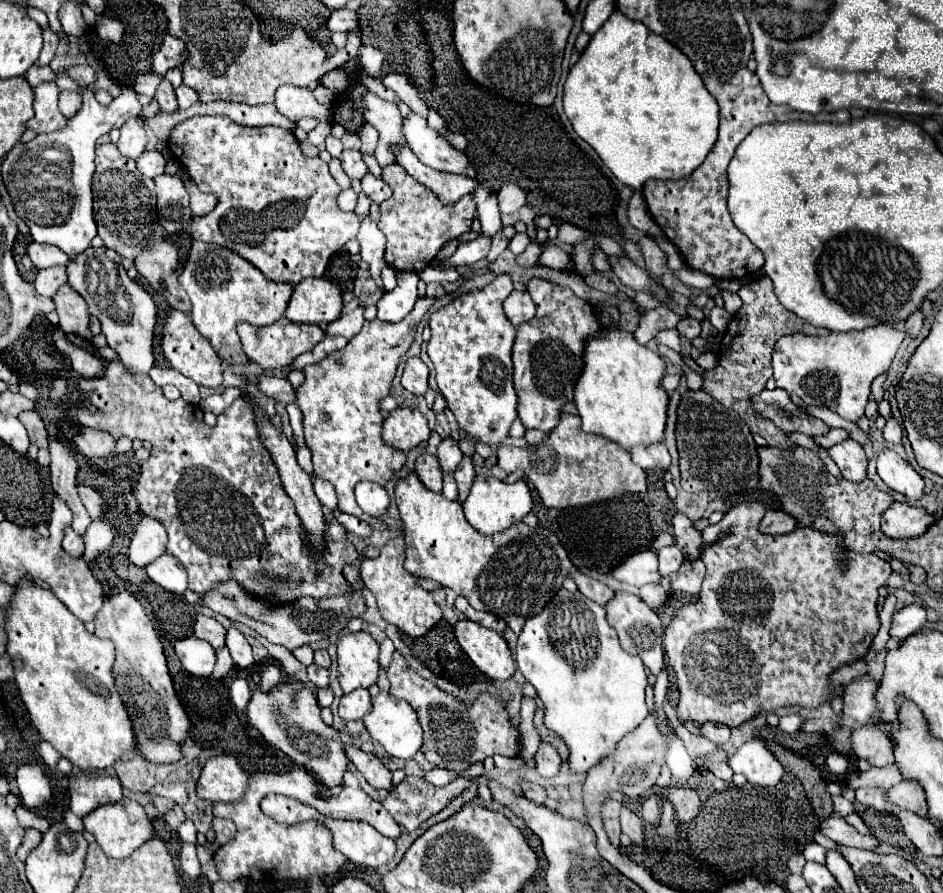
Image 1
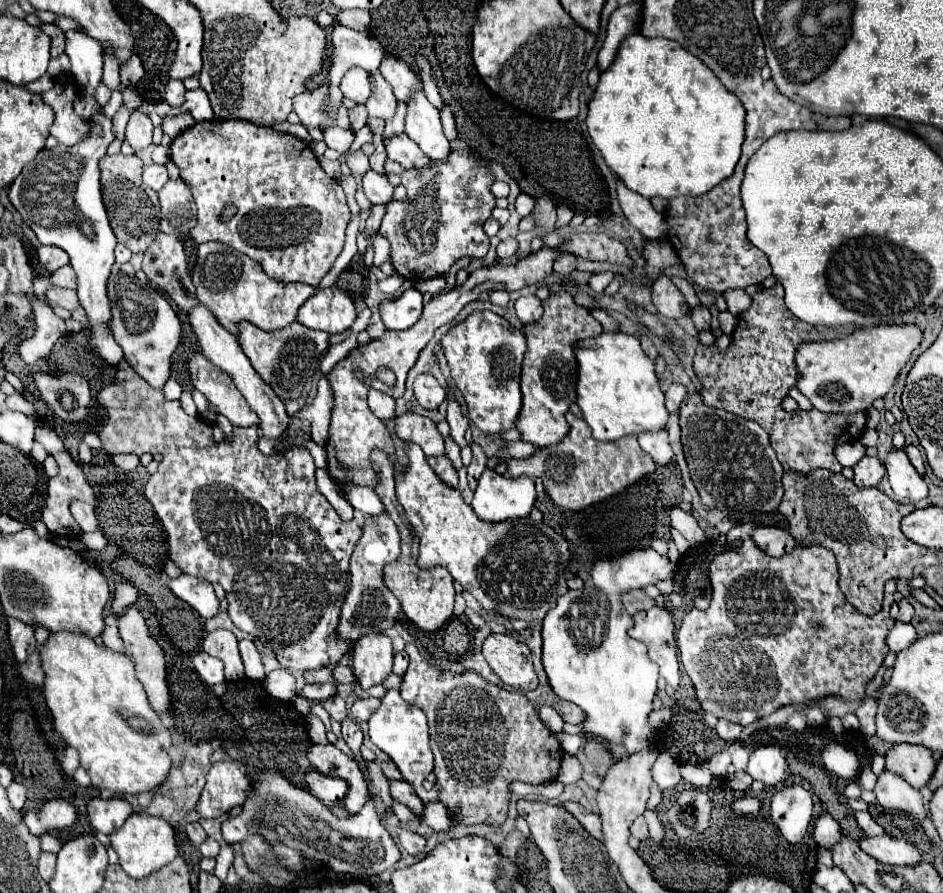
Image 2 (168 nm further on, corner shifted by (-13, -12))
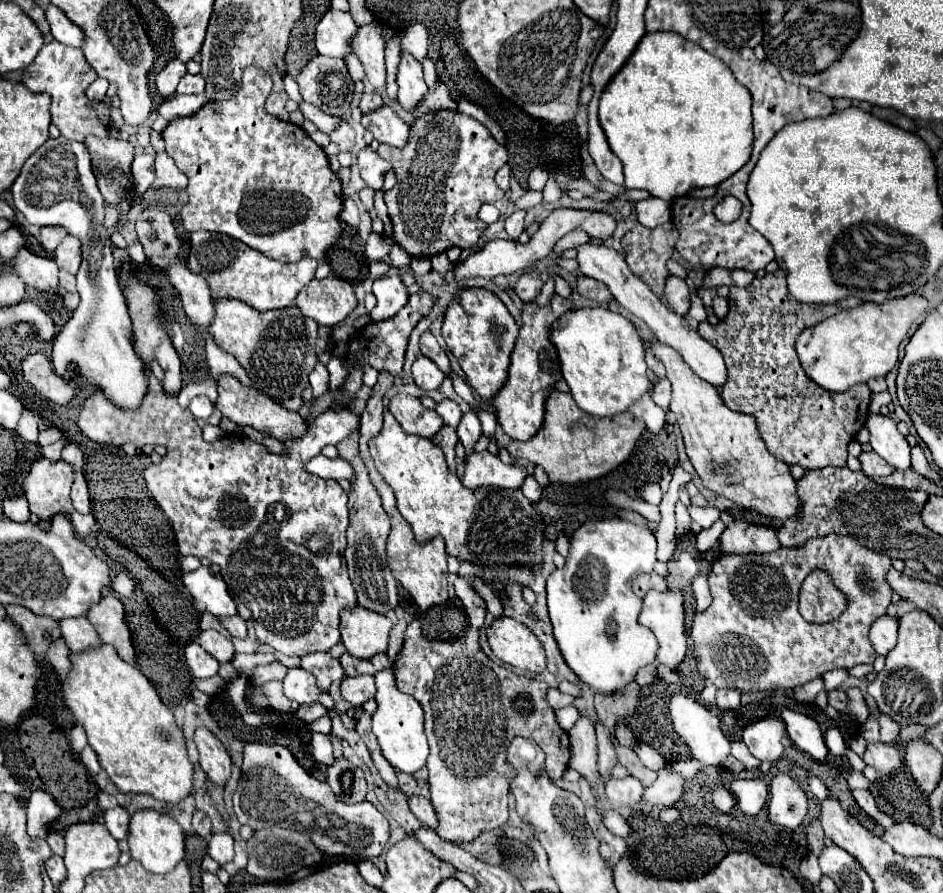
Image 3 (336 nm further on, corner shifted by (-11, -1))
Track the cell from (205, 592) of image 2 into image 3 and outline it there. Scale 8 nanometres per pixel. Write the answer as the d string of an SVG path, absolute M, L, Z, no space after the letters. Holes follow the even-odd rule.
M200 566L194 572L182 574L182 582L186 590L194 596L194 600L204 604L210 614L214 616L234 616L236 614L236 604L232 596L228 594L226 582L222 580L220 574L214 574L210 568Z

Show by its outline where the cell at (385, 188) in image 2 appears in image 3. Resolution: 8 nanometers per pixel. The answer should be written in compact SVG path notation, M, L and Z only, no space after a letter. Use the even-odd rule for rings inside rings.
M370 146L358 152L358 168L360 176L372 190L380 190L384 182L384 174L392 168L386 160L382 160Z

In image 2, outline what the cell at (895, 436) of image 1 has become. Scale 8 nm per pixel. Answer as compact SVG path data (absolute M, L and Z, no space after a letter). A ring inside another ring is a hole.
M908 445L908 447L904 447L906 449L906 453L908 453L908 457L910 457L910 461L912 461L912 465L916 467L916 471L920 473L920 475L926 475L926 469L924 469L924 461L922 461L922 453L914 447L914 445Z

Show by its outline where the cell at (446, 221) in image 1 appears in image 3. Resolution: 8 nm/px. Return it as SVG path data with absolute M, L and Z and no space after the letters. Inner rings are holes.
M458 112L428 114L410 126L410 140L404 148L378 146L378 154L388 160L396 172L396 186L384 194L388 216L392 222L392 240L412 258L432 258L452 246L474 248L486 224L478 218L478 210L488 200L498 200L502 190L494 184L494 174L508 162L508 152L498 144L486 126Z

